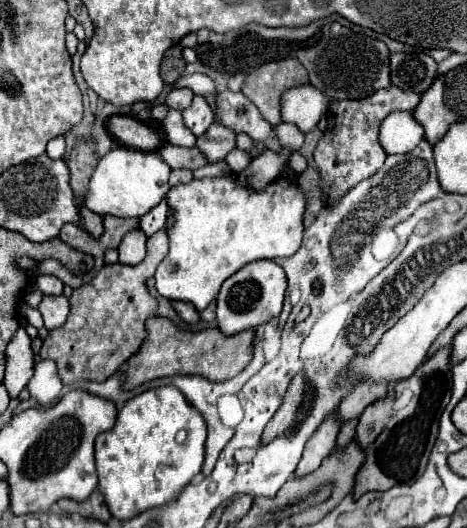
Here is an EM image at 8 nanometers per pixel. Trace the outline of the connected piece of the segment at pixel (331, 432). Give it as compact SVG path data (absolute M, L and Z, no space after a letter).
M333 411L327 419L323 419L323 423L315 429L315 435L309 437L309 441L305 443L303 457L301 457L297 471L295 471L297 477L303 477L303 475L315 471L323 463L323 459L335 447L339 427L341 427L341 421L337 417L337 411Z

